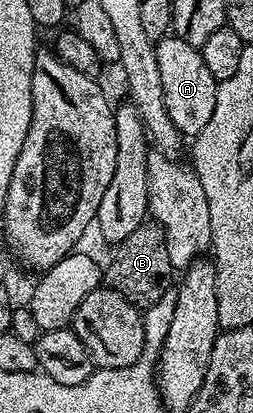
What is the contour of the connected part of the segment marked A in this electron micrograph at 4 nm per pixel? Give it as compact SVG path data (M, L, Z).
M177 37L157 40L154 53L156 66L160 69L160 85L164 87L164 105L168 109L168 117L172 117L172 125L176 125L183 137L198 135L212 118L212 109L216 109L219 80L208 73L201 50L188 45L188 41Z

